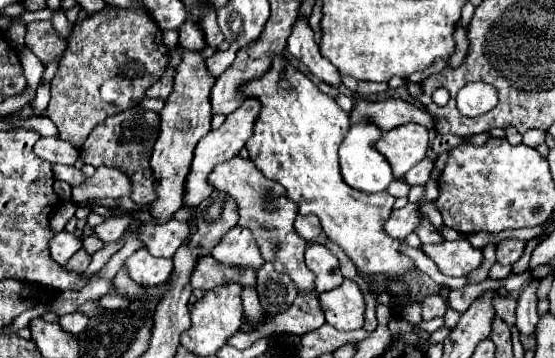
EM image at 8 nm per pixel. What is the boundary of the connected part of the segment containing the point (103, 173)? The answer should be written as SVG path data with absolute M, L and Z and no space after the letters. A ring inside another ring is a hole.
M97 167L93 177L87 177L81 185L73 187L73 201L85 201L85 199L121 199L127 197L131 191L131 183L123 173L111 167Z

